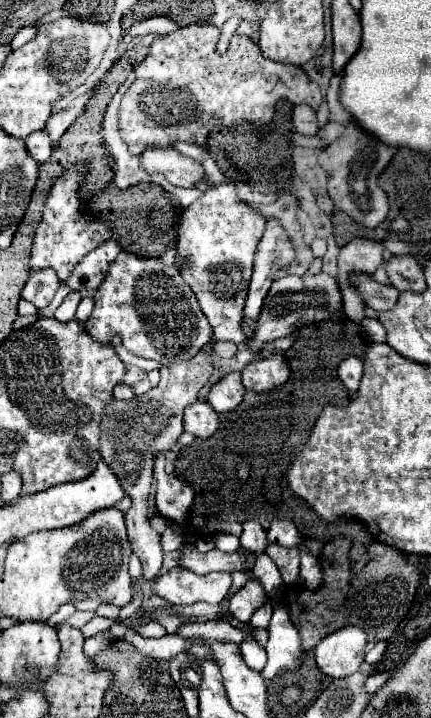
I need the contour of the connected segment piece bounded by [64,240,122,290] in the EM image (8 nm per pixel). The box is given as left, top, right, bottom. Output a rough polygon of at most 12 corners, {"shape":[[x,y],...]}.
{"shape":[[114,240],[100,244],[64,282],[70,290],[98,288],[120,254]]}

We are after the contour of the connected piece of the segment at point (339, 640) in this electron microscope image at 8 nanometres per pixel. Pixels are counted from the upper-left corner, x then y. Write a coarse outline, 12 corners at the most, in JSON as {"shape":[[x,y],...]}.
{"shape":[[346,626],[314,648],[330,678],[354,674],[364,662],[366,634]]}

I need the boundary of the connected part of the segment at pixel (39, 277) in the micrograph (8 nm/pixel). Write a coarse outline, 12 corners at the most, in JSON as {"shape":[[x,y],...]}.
{"shape":[[52,268],[36,270],[22,298],[44,308],[60,286]]}

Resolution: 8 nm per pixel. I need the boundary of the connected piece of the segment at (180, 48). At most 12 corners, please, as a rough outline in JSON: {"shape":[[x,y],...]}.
{"shape":[[218,28],[158,36],[118,130],[132,154],[320,106],[298,66]]}

